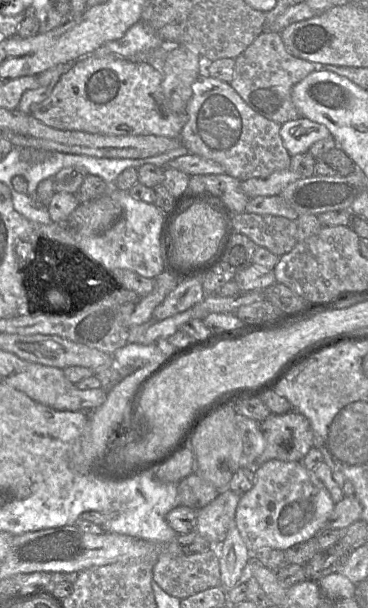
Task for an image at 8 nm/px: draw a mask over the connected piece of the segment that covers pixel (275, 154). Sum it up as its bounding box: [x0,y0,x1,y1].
[181,73,291,181]

